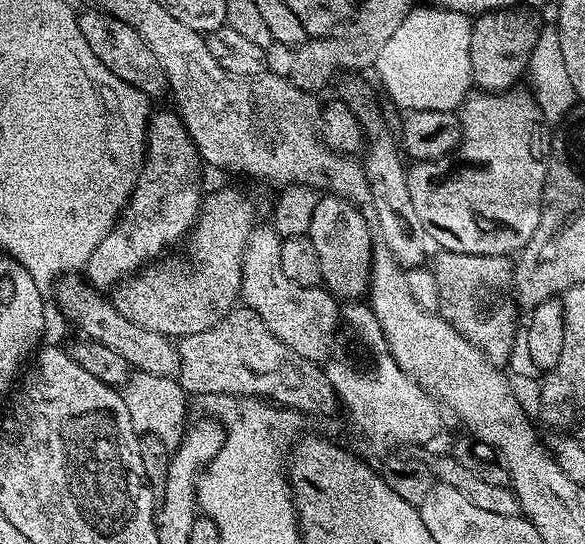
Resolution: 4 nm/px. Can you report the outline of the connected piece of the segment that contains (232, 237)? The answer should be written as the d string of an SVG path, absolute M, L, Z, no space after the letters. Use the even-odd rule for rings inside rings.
M221 188L218 192L211 193L210 196L208 193L204 197L197 223L193 225L193 231L187 237L189 266L179 260L173 260L165 265L158 263L156 266L142 268L137 275L130 276L128 280L122 280L111 296L117 312L123 314L127 322L135 322L135 326L155 330L170 338L199 334L217 323L222 314L230 311L238 303L241 294L243 258L245 248L249 244L249 236L255 227L253 215L256 212L256 206L237 188Z

